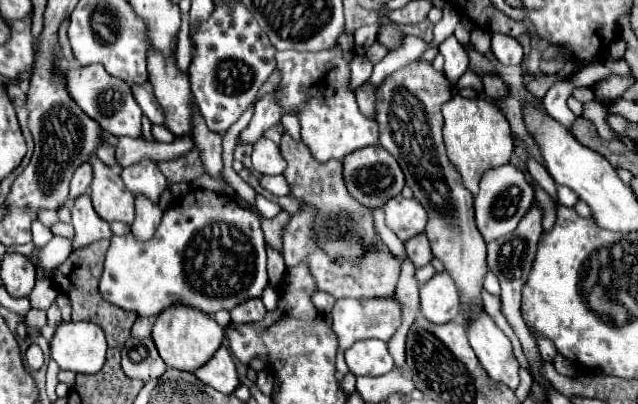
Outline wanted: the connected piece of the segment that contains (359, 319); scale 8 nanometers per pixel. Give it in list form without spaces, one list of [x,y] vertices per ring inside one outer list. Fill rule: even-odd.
[[[395,295],[371,297],[371,299],[353,299],[353,297],[337,299],[337,303],[331,311],[331,323],[333,323],[333,329],[339,337],[336,370],[345,375],[349,372],[344,358],[345,349],[351,347],[355,341],[363,341],[363,339],[371,339],[371,337],[379,337],[381,341],[389,341],[401,325],[401,303],[397,301]]]

